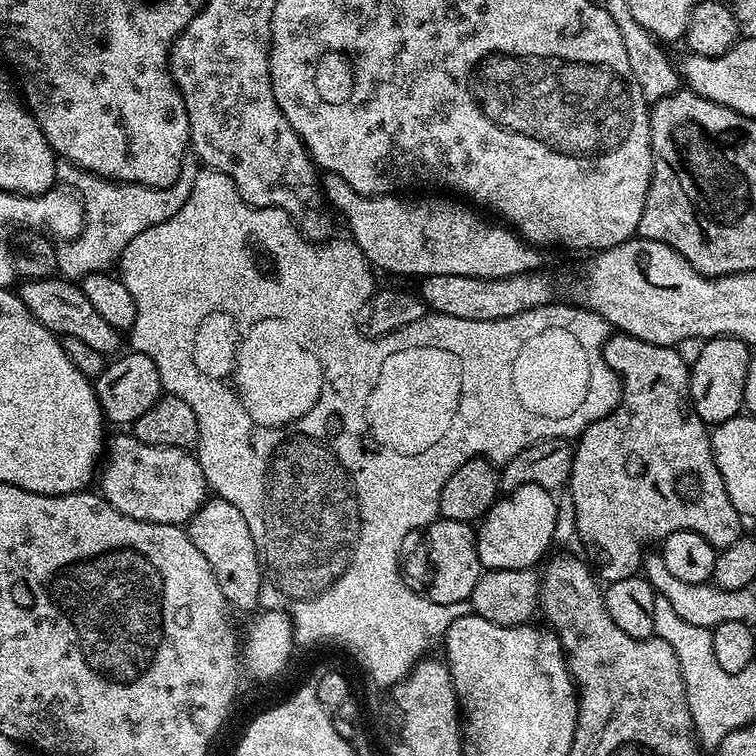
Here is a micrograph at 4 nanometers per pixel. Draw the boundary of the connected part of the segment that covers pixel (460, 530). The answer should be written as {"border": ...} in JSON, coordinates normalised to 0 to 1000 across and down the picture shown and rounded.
{"border":[[[578,685],[566,694],[566,779],[563,787],[567,794],[581,799],[602,802],[623,795],[627,775],[632,775],[632,765],[638,747],[632,738],[630,721],[631,700],[616,690],[601,690]]]}

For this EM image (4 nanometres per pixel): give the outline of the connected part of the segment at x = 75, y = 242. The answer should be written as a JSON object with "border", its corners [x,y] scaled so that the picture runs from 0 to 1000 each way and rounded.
{"border":[[[250,204],[245,206],[241,225],[225,247],[200,249],[187,243],[160,243],[103,222],[99,217],[86,216],[82,222],[83,231],[86,228],[87,231],[95,233],[94,247],[111,266],[111,302],[95,317],[74,323],[78,364],[104,373],[126,360],[144,358],[157,345],[167,325],[177,320],[183,310],[188,310],[188,304],[209,299],[230,288],[235,278],[241,278],[246,262],[251,262],[261,226],[262,213],[258,205]]]}

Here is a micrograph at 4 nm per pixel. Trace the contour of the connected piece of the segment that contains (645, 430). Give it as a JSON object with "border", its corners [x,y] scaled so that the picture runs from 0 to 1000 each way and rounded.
{"border":[[[824,442],[806,443],[804,451],[799,454],[799,472],[823,504],[820,534],[807,549],[796,552],[795,556],[780,562],[774,571],[767,573],[759,587],[757,624],[749,639],[749,649],[751,648],[753,653],[757,655],[757,672],[762,676],[762,709],[767,713],[769,722],[772,724],[774,731],[771,730],[771,734],[775,737],[776,745],[782,747],[787,761],[795,769],[808,770],[833,765],[848,755],[854,739],[852,718],[856,714],[877,716],[880,709],[897,701],[913,701],[918,706],[929,706],[929,712],[934,712],[934,717],[943,720],[948,728],[964,725],[981,708],[981,698],[979,698],[981,684],[976,680],[976,675],[971,675],[971,664],[966,664],[966,653],[960,653],[955,627],[944,611],[938,562],[926,556],[923,548],[915,541],[915,521],[910,517],[913,483],[902,479],[902,474],[897,474],[893,459],[870,458]]]}

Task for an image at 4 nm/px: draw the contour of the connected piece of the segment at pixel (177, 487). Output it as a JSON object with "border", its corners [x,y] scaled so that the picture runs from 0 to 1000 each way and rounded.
{"border":[[[173,574],[153,577],[149,582],[147,578],[142,583],[140,607],[130,630],[130,640],[131,635],[131,649],[138,661],[151,669],[151,675],[179,688],[205,693],[247,694],[278,656],[267,616],[253,597],[198,590]]]}

